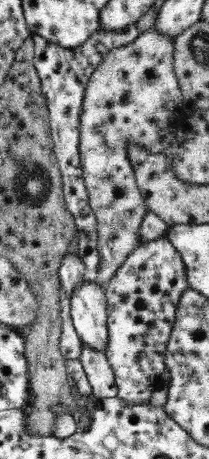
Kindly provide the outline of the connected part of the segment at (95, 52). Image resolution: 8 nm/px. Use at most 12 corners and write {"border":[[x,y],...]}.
{"border":[[139,23],[100,26],[83,45],[38,33],[32,62],[50,111],[73,252],[95,273],[96,215],[78,148],[84,91],[101,57]]}

